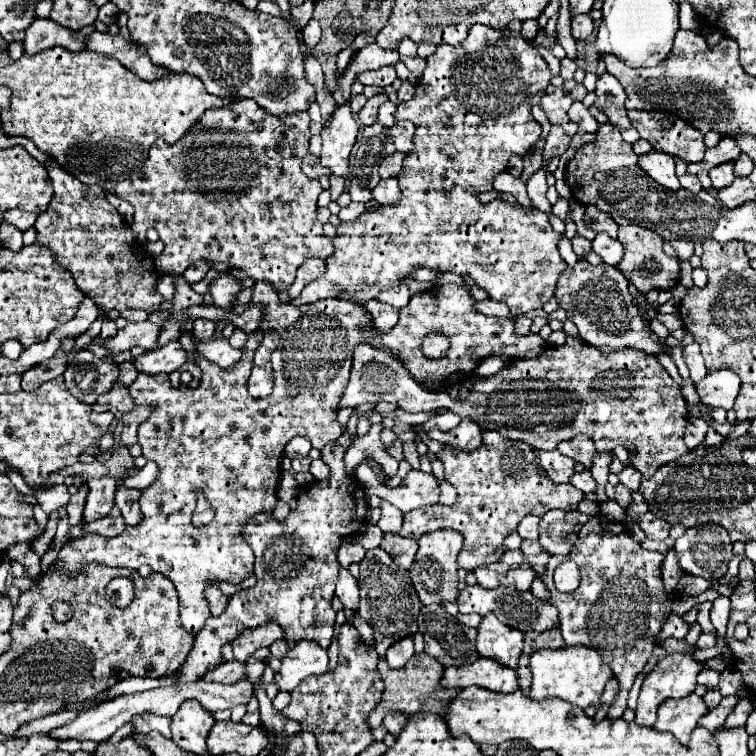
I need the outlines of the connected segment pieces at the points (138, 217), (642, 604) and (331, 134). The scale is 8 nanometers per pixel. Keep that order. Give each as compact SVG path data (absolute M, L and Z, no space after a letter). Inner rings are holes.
M237 99L225 107L221 107L223 111L215 111L215 123L209 125L209 145L207 147L183 147L181 143L175 143L175 145L169 145L161 139L157 139L149 151L149 159L145 161L143 169L139 171L139 175L131 177L131 179L125 179L123 183L115 185L115 195L125 199L127 203L131 203L134 209L133 223L131 229L137 237L137 241L146 242L146 232L149 228L157 229L159 233L159 239L165 243L165 249L163 253L155 259L155 267L161 271L161 273L177 273L181 275L191 263L203 259L203 261L223 261L223 263L229 263L231 267L237 267L237 269L243 269L247 273L247 277L253 277L257 281L269 281L273 285L275 291L287 291L295 279L295 271L297 267L309 259L309 257L319 257L319 259L325 259L333 253L333 243L329 237L325 237L323 233L323 225L319 223L317 219L317 197L319 193L323 191L321 183L317 179L309 179L303 171L301 171L301 159L309 153L309 139L311 139L311 133L309 133L309 115L307 113L295 113L295 117L269 117L269 113L265 113L265 109L261 109L255 101L249 101L249 99ZM191 189L241 189L241 195L235 199L235 201L209 201L205 193L199 193L199 191L191 191Z
M595 515L579 531L579 541L573 547L569 559L573 559L579 565L579 571L581 571L581 585L577 587L577 591L561 593L553 585L553 571L557 569L559 563L565 561L565 557L559 557L559 555L551 557L551 561L547 565L547 571L541 575L541 579L549 587L549 593L553 597L551 603L559 611L561 633L563 633L565 643L567 645L591 647L597 653L601 653L601 659L611 667L613 677L619 681L619 693L617 693L615 701L611 703L611 707L607 711L607 719L615 721L615 719L621 719L623 711L627 709L627 693L633 687L633 683L635 683L637 675L641 673L643 665L651 657L651 653L655 649L655 635L661 631L667 615L671 613L673 601L667 599L667 593L663 589L663 579L661 579L661 573L659 573L659 565L663 561L663 555L657 553L657 551L643 549L633 539L631 531L627 527L623 527L623 523L613 523L613 521L607 521L603 515Z
M341 105L337 113L333 113L329 125L321 131L323 137L323 151L321 151L321 165L331 169L333 175L347 177L349 175L349 153L357 141L359 127L353 119L351 107Z

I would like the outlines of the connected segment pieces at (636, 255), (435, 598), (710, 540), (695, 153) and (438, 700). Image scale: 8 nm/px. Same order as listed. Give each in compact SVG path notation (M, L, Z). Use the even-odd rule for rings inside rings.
M627 225L619 227L619 241L625 247L625 255L617 267L625 275L625 279L637 287L637 291L641 293L647 293L651 289L661 291L661 289L671 289L679 283L679 271L681 271L679 261L663 251L663 239L659 237L659 233L639 225Z
M437 529L431 533L425 533L419 539L419 551L415 557L413 567L409 569L413 587L421 599L423 605L443 605L447 601L455 601L459 595L459 577L457 577L457 555L463 547L463 537L461 533L453 529Z
M719 525L687 529L685 535L675 541L675 553L683 573L703 579L721 579L733 557L729 533Z
M629 111L631 125L647 139L657 151L679 157L687 163L699 163L705 153L703 135L697 133L687 121L671 113Z
M417 653L413 659L407 661L405 667L401 669L391 669L387 665L385 659L379 661L379 673L383 675L383 683L385 683L385 691L381 697L381 703L369 713L367 723L371 729L379 727L385 713L389 711L401 711L401 713L435 713L435 715L443 715L447 703L455 697L453 689L443 689L439 687L439 679L443 673L443 665L439 661L435 661L433 657L429 657L427 653Z

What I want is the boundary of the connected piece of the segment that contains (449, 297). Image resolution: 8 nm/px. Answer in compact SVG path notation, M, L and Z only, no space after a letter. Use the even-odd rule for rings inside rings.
M435 285L429 291L423 291L415 297L411 297L409 305L399 311L399 321L391 329L389 335L379 335L379 339L391 347L397 349L403 355L403 363L409 369L411 377L415 381L421 381L425 387L443 389L449 383L455 383L457 377L471 377L477 369L477 365L489 357L489 355L505 355L505 357L531 359L545 349L545 341L539 335L515 335L513 321L501 319L501 317L487 317L475 309L475 299L469 293L467 285ZM429 333L445 333L449 339L447 355L441 359L429 359L421 351L421 341ZM425 377L447 377L447 381L435 383L425 381Z

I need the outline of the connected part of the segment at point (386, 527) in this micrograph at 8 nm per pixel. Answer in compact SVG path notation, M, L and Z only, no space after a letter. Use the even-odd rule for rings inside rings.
M387 501L381 503L381 511L383 511L383 517L377 521L377 527L381 531L389 531L389 533L395 533L397 527L401 527L401 521L403 521L403 513L397 511L393 505L389 505Z

